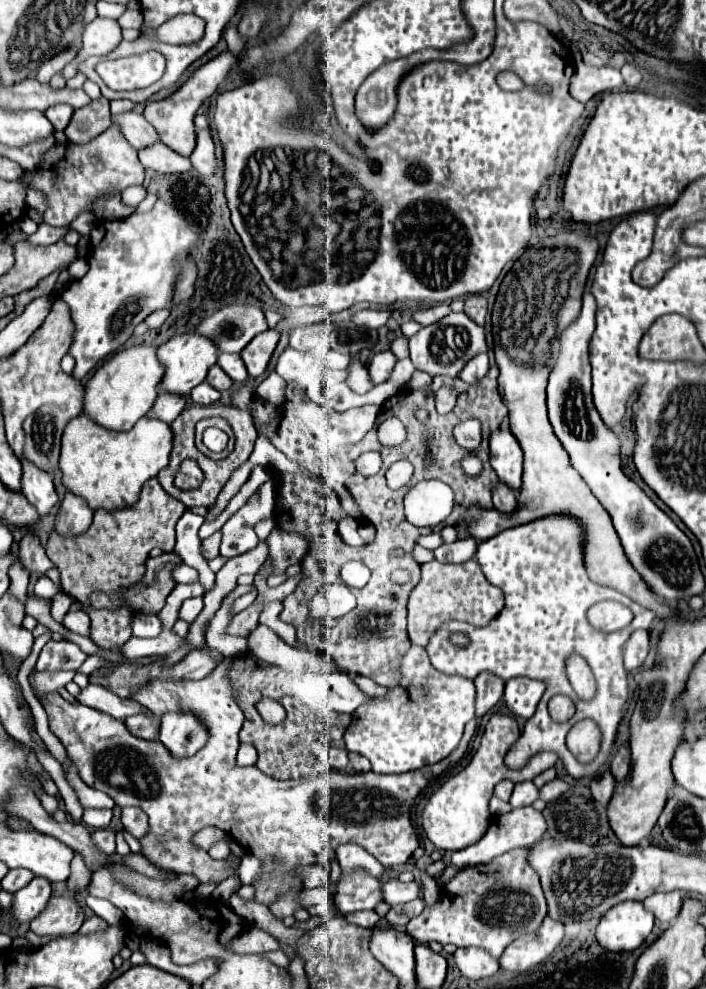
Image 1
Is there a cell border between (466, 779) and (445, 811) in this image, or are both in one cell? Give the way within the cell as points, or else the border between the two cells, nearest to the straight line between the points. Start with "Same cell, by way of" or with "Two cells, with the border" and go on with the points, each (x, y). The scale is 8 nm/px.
Same cell, by way of (464, 803)

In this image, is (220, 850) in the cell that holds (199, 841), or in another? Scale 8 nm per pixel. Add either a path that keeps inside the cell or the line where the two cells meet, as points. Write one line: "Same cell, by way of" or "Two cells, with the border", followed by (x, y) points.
Two cells, with the border (208, 852), (216, 843), (222, 842), (223, 840), (225, 840), (225, 838), (228, 837)

